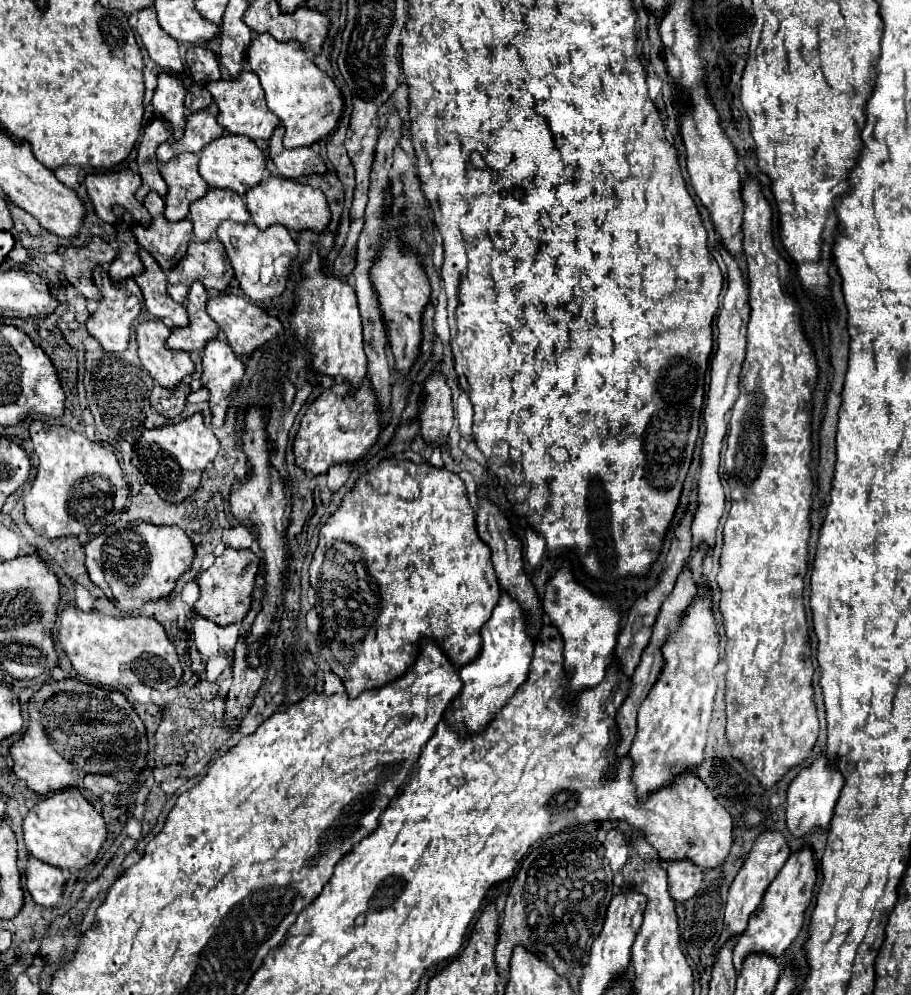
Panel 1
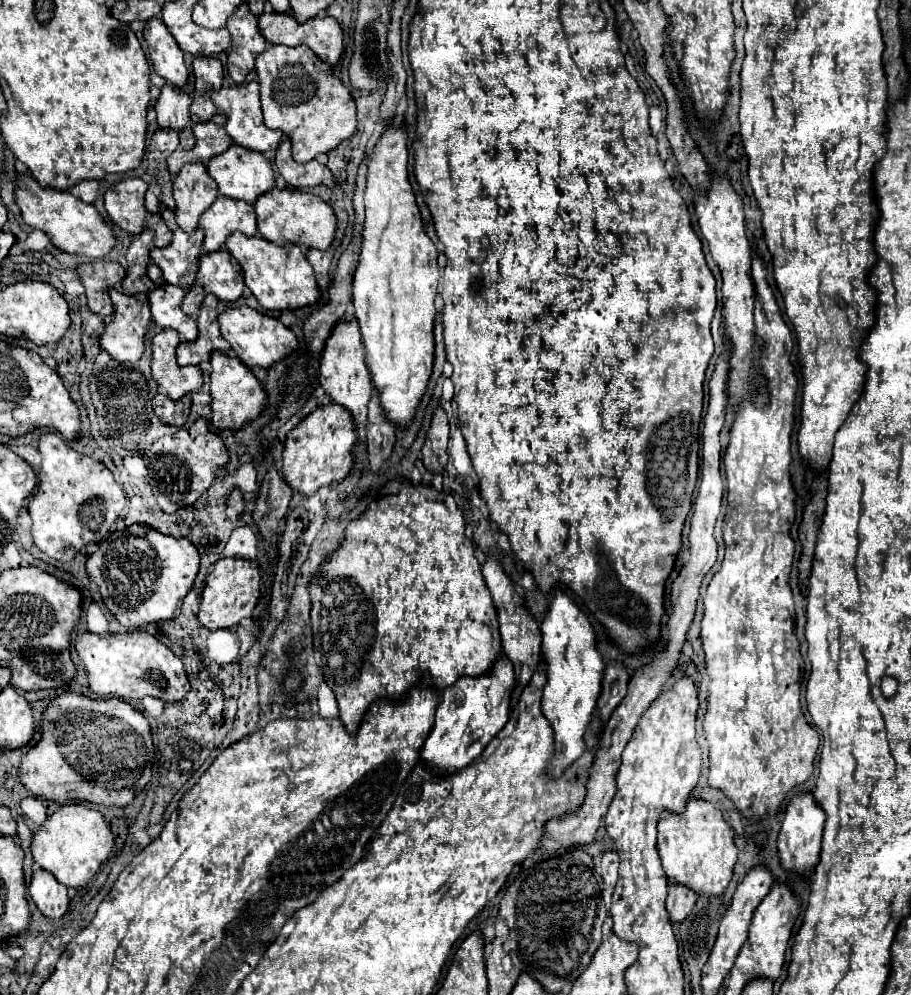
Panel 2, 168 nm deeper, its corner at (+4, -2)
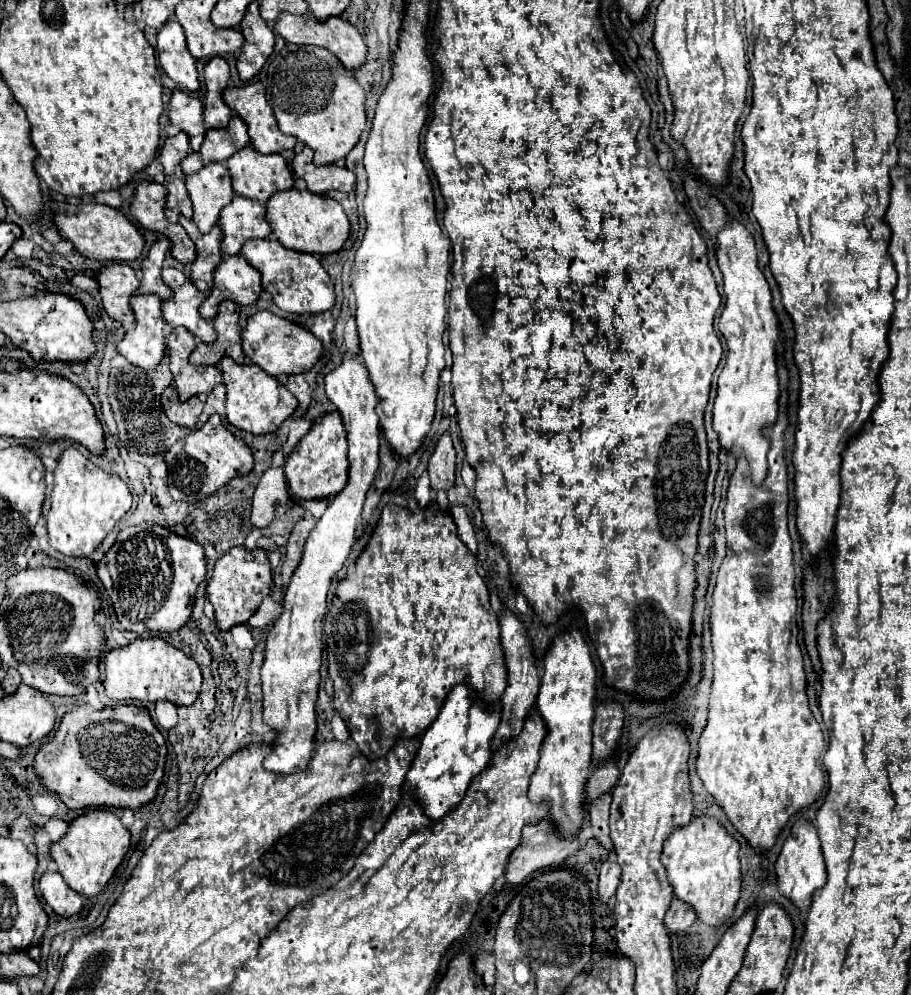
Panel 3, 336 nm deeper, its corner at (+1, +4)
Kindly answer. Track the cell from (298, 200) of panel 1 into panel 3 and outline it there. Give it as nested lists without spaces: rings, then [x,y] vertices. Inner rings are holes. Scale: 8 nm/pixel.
[[[295,188],[275,192],[267,202],[267,222],[273,230],[273,236],[291,250],[301,252],[317,252],[317,254],[329,254],[339,250],[347,236],[349,236],[349,220],[341,208],[339,202],[335,202],[329,196],[315,194],[315,192],[299,192]]]

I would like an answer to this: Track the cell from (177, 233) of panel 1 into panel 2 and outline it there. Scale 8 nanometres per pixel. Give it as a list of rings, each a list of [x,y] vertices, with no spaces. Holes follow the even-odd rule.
[[[162,208],[160,210],[162,220],[166,222],[166,226],[172,230],[174,238],[172,244],[168,248],[154,248],[150,252],[154,264],[164,272],[164,280],[180,286],[180,288],[188,288],[192,286],[194,278],[196,278],[196,270],[198,270],[198,260],[202,256],[202,242],[204,242],[204,230],[196,230],[194,234],[186,234],[184,230],[180,230],[180,226],[176,226],[174,220],[174,212]]]

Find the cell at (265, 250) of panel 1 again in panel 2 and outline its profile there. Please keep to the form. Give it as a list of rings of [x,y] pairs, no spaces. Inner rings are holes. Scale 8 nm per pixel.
[[[234,232],[228,242],[226,250],[238,260],[238,264],[244,270],[244,282],[256,296],[256,300],[266,310],[296,310],[304,306],[312,306],[320,300],[320,290],[314,278],[314,270],[308,264],[304,252],[296,244],[286,246],[274,246],[272,242],[260,238],[260,236],[244,236],[240,232]]]

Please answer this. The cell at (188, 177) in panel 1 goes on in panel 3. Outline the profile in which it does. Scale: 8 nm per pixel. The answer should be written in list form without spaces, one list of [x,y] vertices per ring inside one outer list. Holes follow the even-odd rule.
[[[213,162],[187,176],[185,186],[193,202],[193,222],[207,234],[217,224],[221,208],[235,196],[231,176],[227,176],[227,168],[221,162]]]

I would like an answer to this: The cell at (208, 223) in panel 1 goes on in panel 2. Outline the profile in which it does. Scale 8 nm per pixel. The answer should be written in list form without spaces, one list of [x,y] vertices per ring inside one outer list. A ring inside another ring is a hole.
[[[218,196],[218,200],[202,214],[200,228],[204,228],[204,250],[222,250],[226,238],[232,232],[242,232],[246,236],[256,236],[256,214],[254,206],[248,202],[236,202],[232,198]]]

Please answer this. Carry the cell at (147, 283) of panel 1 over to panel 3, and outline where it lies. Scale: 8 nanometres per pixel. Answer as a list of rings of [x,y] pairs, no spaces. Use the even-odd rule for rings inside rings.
[[[165,268],[161,272],[163,282],[173,290],[173,296],[169,300],[163,300],[163,318],[171,328],[185,326],[197,340],[201,342],[213,342],[215,330],[209,322],[205,322],[199,316],[199,304],[205,300],[205,296],[185,278],[183,272],[175,268]]]

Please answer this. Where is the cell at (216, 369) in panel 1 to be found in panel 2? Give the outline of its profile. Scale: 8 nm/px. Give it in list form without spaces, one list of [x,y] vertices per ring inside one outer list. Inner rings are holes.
[[[214,352],[210,358],[212,364],[212,374],[210,374],[210,394],[212,394],[212,424],[218,430],[240,430],[244,428],[248,422],[256,420],[262,410],[268,404],[268,394],[262,388],[260,380],[254,376],[254,372],[244,366],[238,358],[222,354],[222,352]]]

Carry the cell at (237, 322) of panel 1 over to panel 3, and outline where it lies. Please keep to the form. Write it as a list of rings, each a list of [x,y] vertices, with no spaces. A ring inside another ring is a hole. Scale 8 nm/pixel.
[[[255,312],[247,318],[245,328],[241,330],[241,346],[243,354],[249,362],[263,368],[267,374],[297,374],[307,372],[323,354],[321,342],[299,324],[275,316],[271,312]]]

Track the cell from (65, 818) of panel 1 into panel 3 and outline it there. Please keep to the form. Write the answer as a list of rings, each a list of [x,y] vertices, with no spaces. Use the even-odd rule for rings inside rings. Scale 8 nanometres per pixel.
[[[95,808],[79,814],[69,822],[67,834],[49,848],[53,862],[65,882],[83,896],[95,896],[109,882],[115,868],[121,864],[129,848],[129,830],[119,822],[119,816],[107,808]]]

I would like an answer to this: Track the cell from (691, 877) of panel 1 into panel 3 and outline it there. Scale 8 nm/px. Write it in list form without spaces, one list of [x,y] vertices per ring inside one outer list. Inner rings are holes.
[[[673,898],[671,906],[665,914],[665,926],[671,932],[683,932],[695,922],[695,918],[697,918],[697,914],[695,914],[695,908],[691,908],[691,904],[687,904],[679,898]]]

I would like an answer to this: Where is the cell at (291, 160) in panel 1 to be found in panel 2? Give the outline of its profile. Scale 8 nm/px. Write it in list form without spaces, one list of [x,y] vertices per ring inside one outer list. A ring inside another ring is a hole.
[[[282,138],[282,142],[280,142],[280,148],[276,152],[276,166],[278,166],[280,174],[284,176],[284,180],[292,188],[302,188],[302,186],[312,188],[318,184],[334,188],[334,184],[336,184],[334,174],[328,170],[328,166],[322,166],[316,160],[306,162],[306,164],[298,164],[292,158],[292,146],[290,146],[288,138]]]

